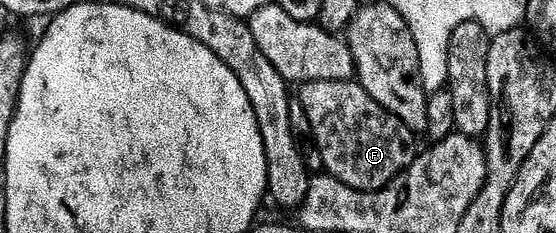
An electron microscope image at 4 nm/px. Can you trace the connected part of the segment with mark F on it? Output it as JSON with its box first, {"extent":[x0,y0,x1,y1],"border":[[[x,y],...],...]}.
{"extent":[299,82,418,190],"border":[[[305,82],[299,87],[300,106],[312,129],[316,150],[331,177],[355,190],[380,190],[388,186],[418,153],[417,135],[398,116],[386,112],[361,88],[359,82]]]}

